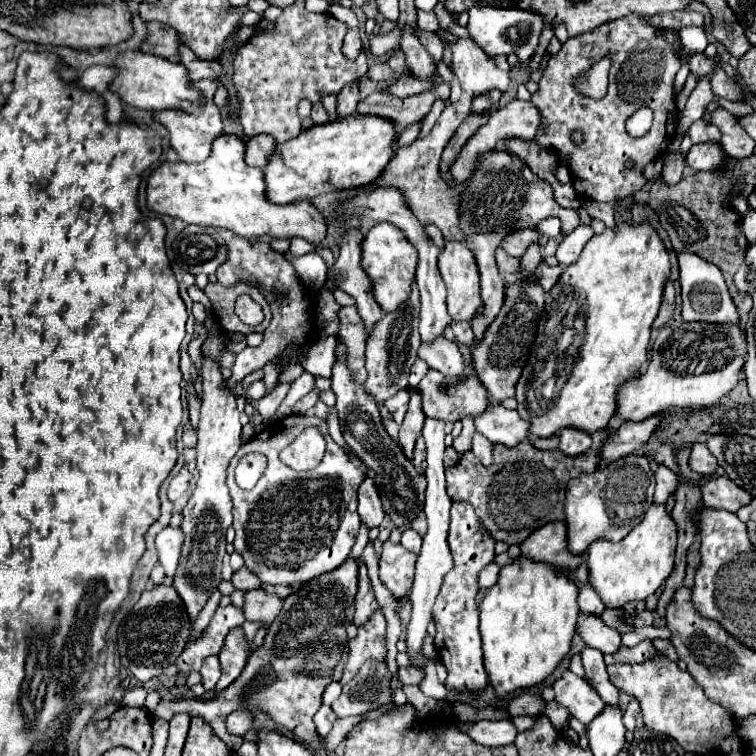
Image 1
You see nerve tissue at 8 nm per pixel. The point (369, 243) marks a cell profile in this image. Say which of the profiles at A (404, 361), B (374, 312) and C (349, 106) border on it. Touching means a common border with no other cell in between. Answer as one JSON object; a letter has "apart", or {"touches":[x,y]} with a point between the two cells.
{"A":{"touches":[404,302]},"B":{"touches":[368,277]},"C":"apart"}

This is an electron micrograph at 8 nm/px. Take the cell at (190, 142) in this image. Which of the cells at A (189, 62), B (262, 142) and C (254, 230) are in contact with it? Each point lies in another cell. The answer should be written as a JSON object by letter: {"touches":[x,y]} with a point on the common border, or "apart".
{"A":{"touches":[202,78]},"B":"apart","C":{"touches":[208,154]}}

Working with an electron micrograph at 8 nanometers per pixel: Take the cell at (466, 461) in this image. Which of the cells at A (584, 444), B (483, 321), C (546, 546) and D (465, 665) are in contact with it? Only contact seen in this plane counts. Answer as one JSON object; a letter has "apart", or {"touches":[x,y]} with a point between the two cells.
{"A":{"touches":[575,455]},"B":"apart","C":{"touches":[540,527]},"D":{"touches":[477,516]}}

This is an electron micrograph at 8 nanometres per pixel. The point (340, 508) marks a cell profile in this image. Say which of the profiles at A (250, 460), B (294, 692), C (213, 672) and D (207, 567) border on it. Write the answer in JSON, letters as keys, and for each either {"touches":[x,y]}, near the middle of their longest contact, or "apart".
{"A":{"touches":[258,478]},"B":{"touches":[322,574]},"C":"apart","D":{"touches":[228,486]}}

